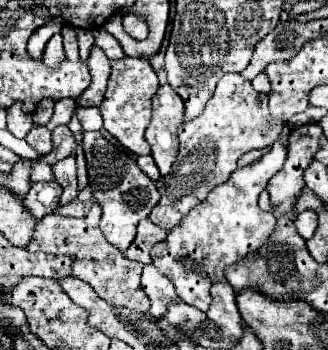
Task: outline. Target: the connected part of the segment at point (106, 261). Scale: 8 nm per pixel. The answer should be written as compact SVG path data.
M49 214L41 218L35 226L33 238L27 244L29 252L47 252L47 254L69 254L77 256L77 264L73 276L87 282L99 298L107 300L115 306L127 306L131 310L147 312L149 310L149 296L141 290L141 262L127 260L123 252L107 242L99 228L91 228L83 218L71 218L61 214Z

